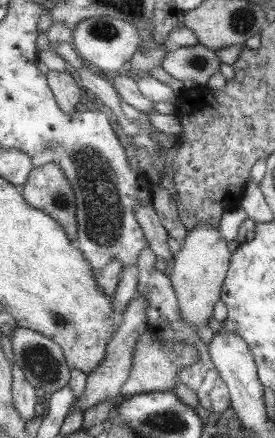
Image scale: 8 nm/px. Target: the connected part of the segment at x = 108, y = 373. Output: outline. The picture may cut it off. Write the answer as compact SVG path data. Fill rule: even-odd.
M138 296L127 304L125 311L121 314L118 328L109 341L103 361L87 375L87 385L85 385L83 396L79 395L77 398L75 405L81 408L81 412L91 408L93 404L115 398L120 393L121 387L128 382L129 375L132 374L133 352L137 346L137 339L140 338L141 333L148 330L145 309L147 309L147 300L143 296Z

